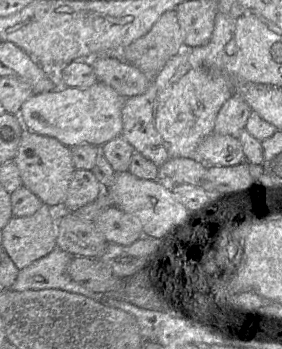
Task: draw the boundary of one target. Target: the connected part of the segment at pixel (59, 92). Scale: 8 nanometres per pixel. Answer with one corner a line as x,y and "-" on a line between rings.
97,82
88,88
61,87
33,94
21,106
20,118
25,129
57,139
71,148
81,144
101,147
121,135
124,98
111,87

